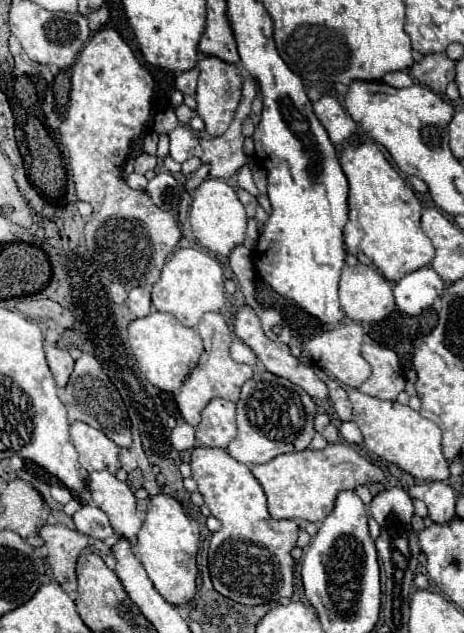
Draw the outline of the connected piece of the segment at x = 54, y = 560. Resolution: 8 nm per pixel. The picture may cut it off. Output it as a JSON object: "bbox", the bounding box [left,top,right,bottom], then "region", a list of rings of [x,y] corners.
{"bbox":[41,524,89,592],"region":[[[45,524],[41,528],[41,538],[45,540],[45,546],[49,548],[47,562],[53,570],[55,580],[61,584],[65,592],[73,592],[77,588],[75,562],[79,552],[89,544],[89,538],[61,524],[53,524],[53,526]]]}

